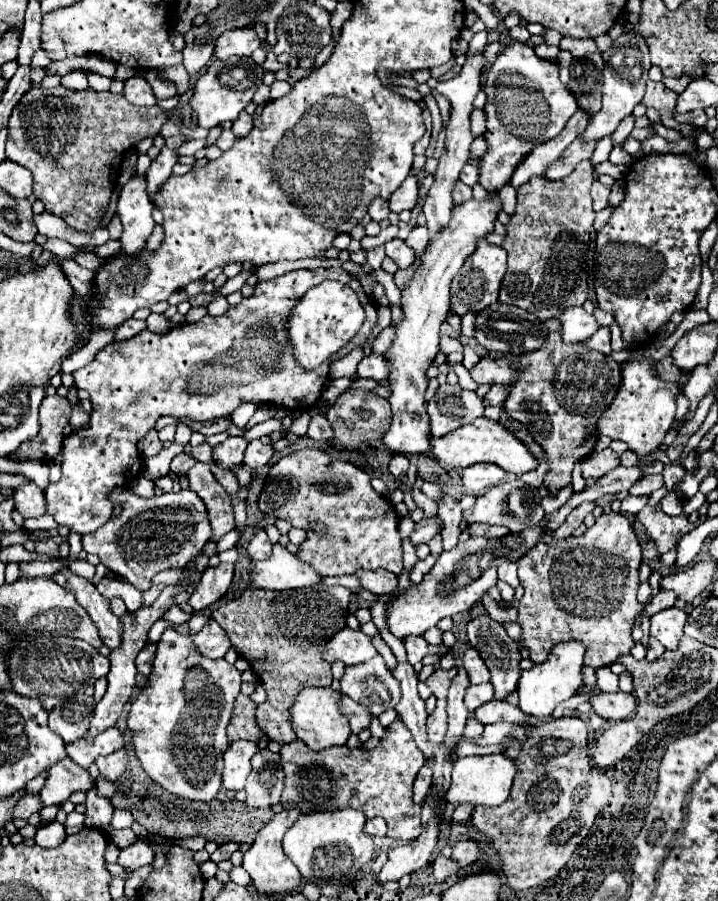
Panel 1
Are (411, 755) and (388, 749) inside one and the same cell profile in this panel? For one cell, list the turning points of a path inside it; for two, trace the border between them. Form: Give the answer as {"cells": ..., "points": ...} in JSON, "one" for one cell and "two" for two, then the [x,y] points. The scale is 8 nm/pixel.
{"cells":"one","points":[[400,756]]}

